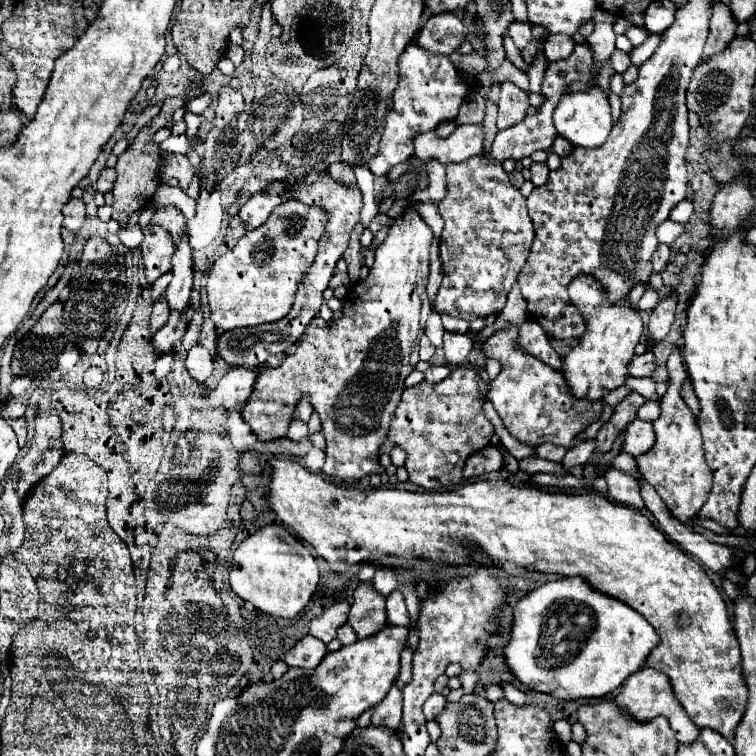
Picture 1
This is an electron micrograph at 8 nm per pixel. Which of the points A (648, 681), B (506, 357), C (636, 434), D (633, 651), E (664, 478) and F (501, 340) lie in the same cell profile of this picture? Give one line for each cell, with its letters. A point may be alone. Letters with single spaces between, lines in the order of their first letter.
A
B F
C
D
E

